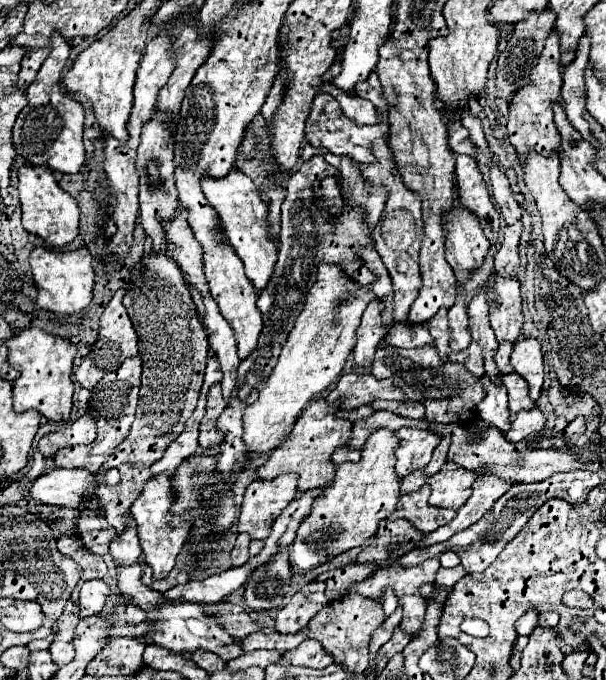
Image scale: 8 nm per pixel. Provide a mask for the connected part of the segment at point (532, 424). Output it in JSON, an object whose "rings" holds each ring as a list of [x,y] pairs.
{"rings":[[[538,407],[534,411],[532,409],[530,411],[522,411],[514,419],[510,433],[506,433],[506,439],[510,439],[510,441],[522,441],[526,435],[540,431],[544,425],[546,425],[546,417],[542,415],[542,411]]]}

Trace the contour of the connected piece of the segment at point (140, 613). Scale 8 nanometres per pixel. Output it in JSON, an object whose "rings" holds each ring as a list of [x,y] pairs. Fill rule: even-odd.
{"rings":[[[128,605],[126,607],[126,623],[128,625],[138,625],[138,623],[144,623],[146,621],[146,611],[136,607],[136,605]]]}

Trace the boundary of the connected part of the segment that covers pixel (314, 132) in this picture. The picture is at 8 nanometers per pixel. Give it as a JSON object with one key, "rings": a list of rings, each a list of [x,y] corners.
{"rings":[[[318,93],[314,103],[312,103],[312,113],[306,121],[306,139],[310,141],[312,147],[318,149],[326,149],[334,155],[348,155],[358,163],[372,163],[376,161],[376,157],[370,151],[370,143],[374,139],[380,139],[382,135],[388,133],[388,123],[376,123],[376,125],[358,125],[352,119],[348,119],[342,109],[340,103],[328,95],[328,93]]]}

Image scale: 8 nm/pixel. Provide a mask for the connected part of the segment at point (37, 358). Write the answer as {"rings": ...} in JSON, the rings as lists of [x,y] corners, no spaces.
{"rings":[[[38,327],[22,329],[18,335],[10,337],[6,345],[10,349],[10,365],[20,371],[20,377],[12,385],[14,409],[20,413],[36,409],[48,421],[68,419],[72,411],[72,361],[76,357],[76,347],[68,339],[50,335]]]}

